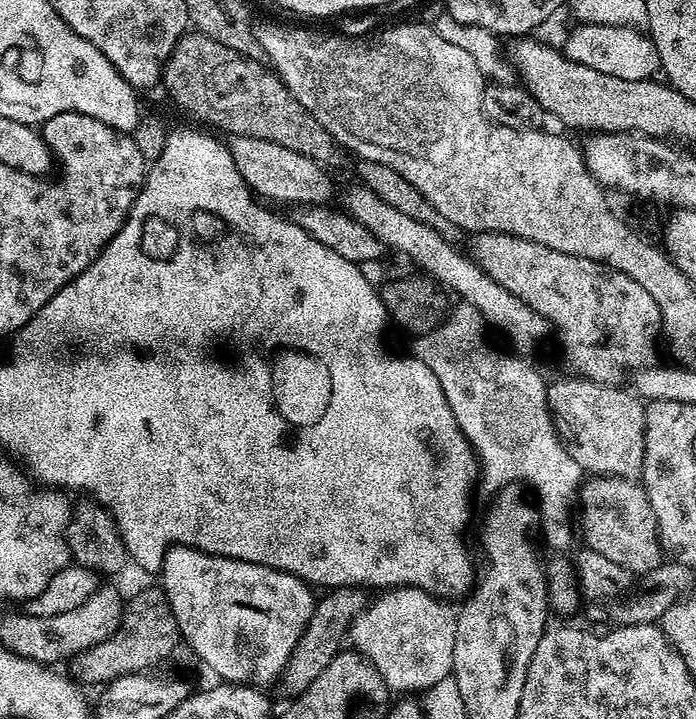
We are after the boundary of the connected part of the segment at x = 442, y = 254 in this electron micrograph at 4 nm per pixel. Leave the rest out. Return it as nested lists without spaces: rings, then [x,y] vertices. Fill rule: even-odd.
[[[355,184],[344,196],[343,207],[349,216],[366,226],[368,230],[387,249],[394,248],[405,254],[420,268],[423,273],[431,276],[438,284],[451,288],[460,296],[461,301],[474,306],[484,315],[485,323],[500,328],[511,340],[511,349],[520,356],[530,356],[543,340],[547,332],[550,332],[548,320],[542,318],[537,311],[531,310],[520,298],[510,294],[505,287],[494,282],[473,261],[457,251],[458,248],[442,238],[435,228],[410,218],[384,202],[369,188],[361,184]]]

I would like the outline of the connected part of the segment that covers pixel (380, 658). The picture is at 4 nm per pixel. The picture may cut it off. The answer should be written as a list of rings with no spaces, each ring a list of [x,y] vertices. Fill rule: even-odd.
[[[396,586],[371,601],[350,626],[350,644],[382,674],[396,694],[423,693],[434,682],[452,675],[458,615],[451,603],[421,588]]]

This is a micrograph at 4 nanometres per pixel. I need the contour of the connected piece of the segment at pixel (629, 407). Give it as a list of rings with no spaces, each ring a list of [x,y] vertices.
[[[575,374],[569,380],[556,380],[547,385],[548,412],[564,448],[585,473],[598,476],[621,476],[627,480],[639,477],[644,470],[644,410],[640,396],[623,392],[616,384],[600,384]]]

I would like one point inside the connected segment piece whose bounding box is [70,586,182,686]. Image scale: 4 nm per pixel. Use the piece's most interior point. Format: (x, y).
(148, 633)

